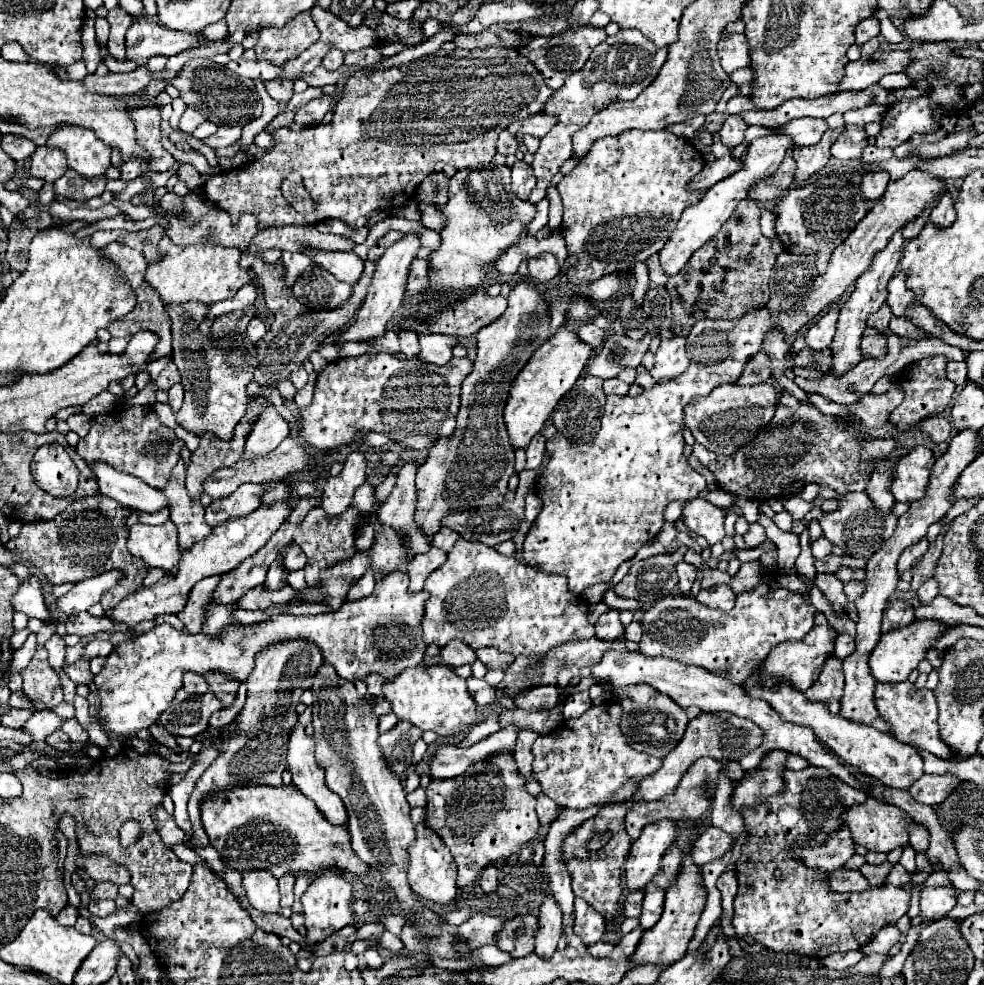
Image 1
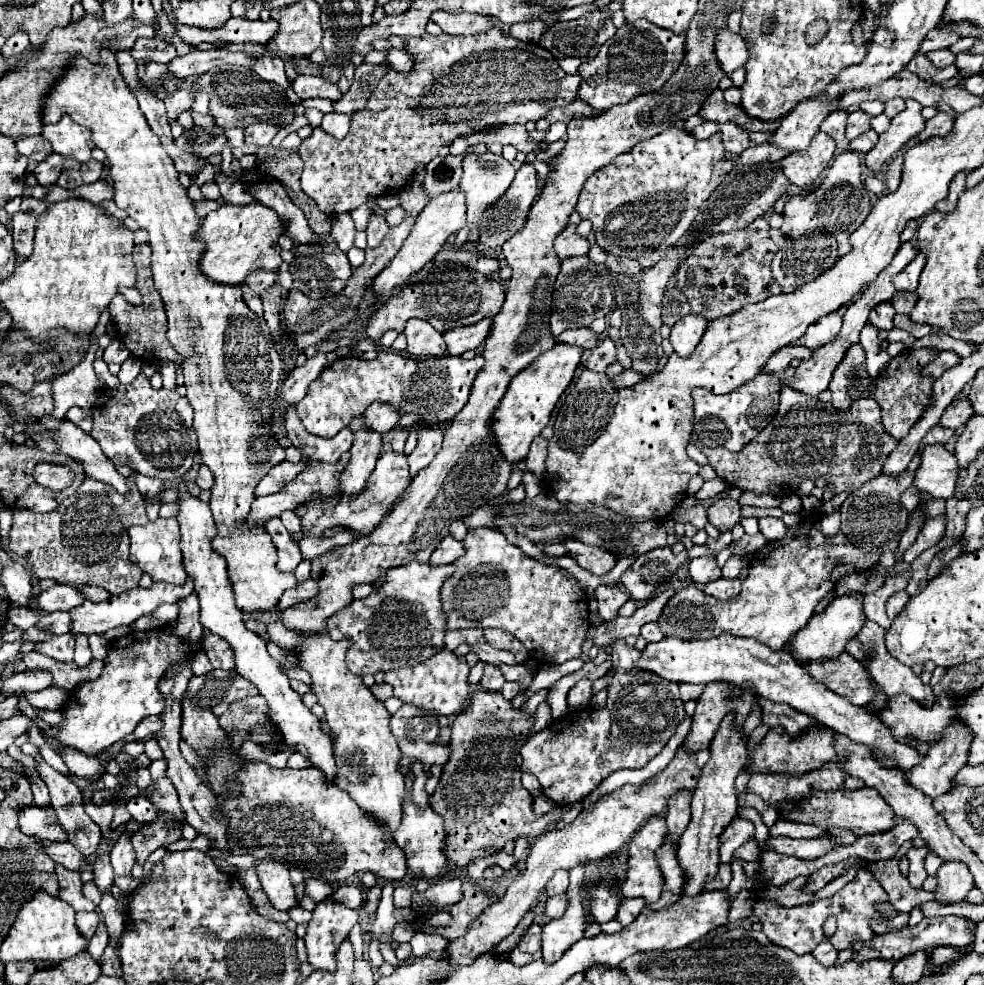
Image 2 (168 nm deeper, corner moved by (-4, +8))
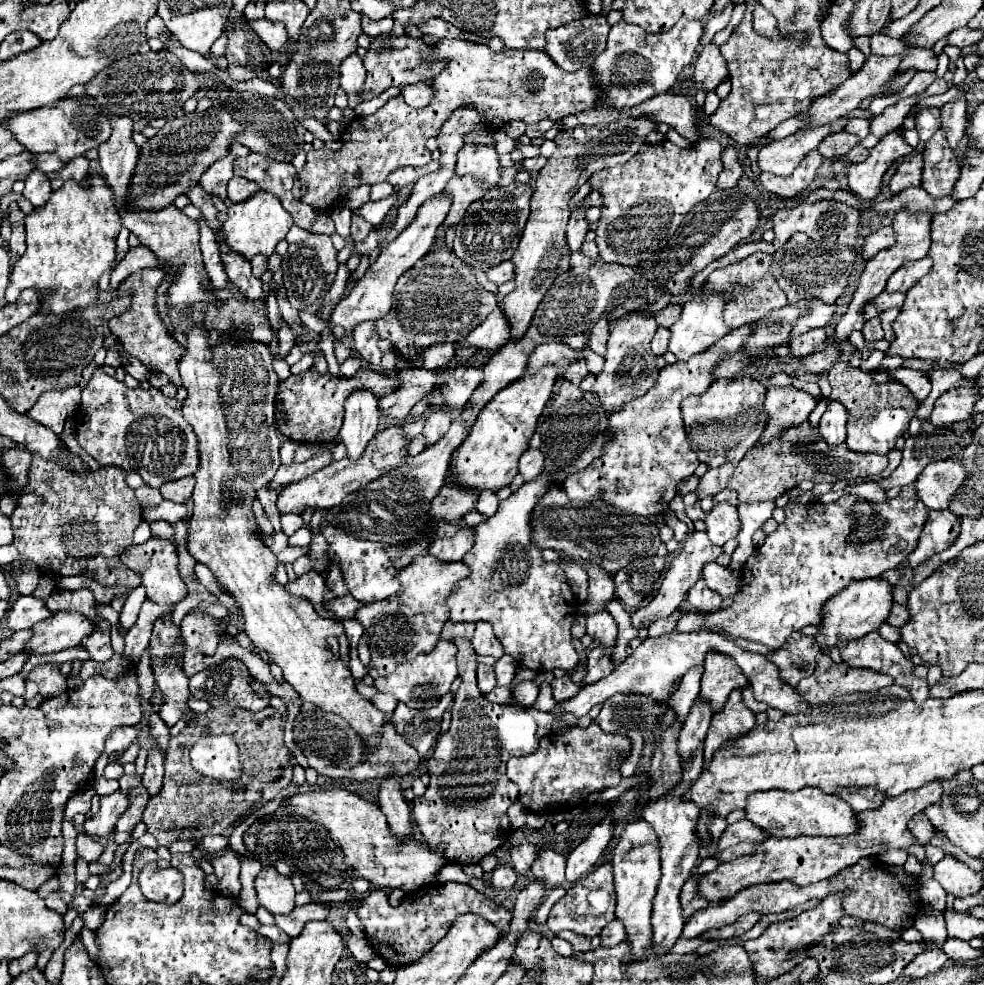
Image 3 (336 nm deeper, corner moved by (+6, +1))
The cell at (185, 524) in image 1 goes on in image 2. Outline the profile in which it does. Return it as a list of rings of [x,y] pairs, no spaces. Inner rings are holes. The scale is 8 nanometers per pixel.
[[[182,484],[178,506],[180,506],[178,524],[180,524],[180,530],[182,530],[184,568],[186,568],[188,576],[194,580],[194,592],[198,594],[198,600],[200,600],[200,624],[204,628],[208,628],[210,632],[218,634],[220,638],[224,638],[232,646],[234,656],[236,656],[236,672],[242,678],[256,684],[260,694],[266,698],[268,712],[270,712],[272,720],[276,722],[278,730],[284,736],[286,748],[294,750],[294,748],[304,746],[310,754],[312,766],[322,770],[326,774],[326,778],[332,780],[336,776],[336,764],[334,764],[334,758],[332,758],[330,738],[320,730],[318,718],[310,712],[310,708],[306,708],[302,704],[300,696],[290,688],[288,676],[282,672],[280,664],[268,654],[266,642],[256,632],[250,632],[244,626],[242,612],[234,604],[234,590],[230,588],[230,580],[228,580],[228,572],[226,572],[226,560],[210,548],[210,542],[216,536],[216,526],[214,526],[212,512],[210,512],[208,504],[204,504],[198,498],[194,498],[192,494],[188,494],[186,486]]]

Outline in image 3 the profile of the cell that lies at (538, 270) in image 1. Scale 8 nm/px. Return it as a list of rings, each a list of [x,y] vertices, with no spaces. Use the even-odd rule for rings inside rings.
[[[578,203],[578,211],[572,213],[572,219],[568,221],[568,227],[566,227],[566,243],[572,253],[580,251],[586,231],[588,231],[588,223],[584,221],[584,209],[582,209],[582,203]]]

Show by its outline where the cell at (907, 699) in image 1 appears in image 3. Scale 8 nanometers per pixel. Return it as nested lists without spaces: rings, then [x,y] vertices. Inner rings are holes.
[[[876,631],[856,639],[856,643],[848,643],[848,647],[840,647],[840,653],[842,653],[842,659],[844,663],[848,663],[850,667],[858,667],[858,669],[870,669],[870,671],[876,671],[876,673],[884,673],[884,675],[890,675],[894,679],[894,685],[900,685],[904,689],[910,691],[912,695],[912,701],[914,703],[924,703],[928,699],[928,683],[924,679],[916,679],[912,675],[912,661],[904,657],[904,653],[898,649],[896,643],[890,643],[886,639],[882,639]]]

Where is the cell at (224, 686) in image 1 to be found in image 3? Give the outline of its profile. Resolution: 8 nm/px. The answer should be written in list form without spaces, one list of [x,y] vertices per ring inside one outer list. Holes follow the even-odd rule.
[[[194,611],[188,613],[182,619],[180,625],[182,631],[182,639],[186,643],[186,647],[190,649],[198,649],[204,655],[214,655],[216,653],[216,631],[212,631],[212,617],[204,611]]]

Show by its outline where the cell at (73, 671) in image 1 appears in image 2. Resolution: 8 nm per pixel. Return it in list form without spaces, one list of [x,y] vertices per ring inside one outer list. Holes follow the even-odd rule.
[[[62,634],[62,636],[52,636],[50,640],[34,644],[36,652],[42,652],[54,660],[60,662],[72,662],[74,656],[74,636],[72,634]]]

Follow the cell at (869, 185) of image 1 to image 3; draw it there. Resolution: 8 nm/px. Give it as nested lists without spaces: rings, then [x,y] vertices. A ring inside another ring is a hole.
[[[914,153],[912,157],[906,157],[898,165],[896,173],[890,179],[892,195],[900,193],[902,189],[908,189],[910,185],[914,185],[914,187],[922,185],[922,155],[920,153]]]

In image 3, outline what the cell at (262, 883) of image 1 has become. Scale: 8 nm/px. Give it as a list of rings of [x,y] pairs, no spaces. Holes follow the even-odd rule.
[[[262,867],[254,879],[258,903],[272,915],[288,915],[294,909],[294,885],[274,867]]]

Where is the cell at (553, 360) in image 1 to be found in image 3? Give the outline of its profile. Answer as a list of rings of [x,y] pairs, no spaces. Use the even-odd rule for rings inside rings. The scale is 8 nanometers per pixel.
[[[544,365],[538,373],[526,373],[510,387],[504,387],[496,397],[478,413],[470,435],[452,455],[450,471],[458,485],[472,487],[476,491],[498,491],[510,485],[518,473],[518,459],[528,449],[528,443],[536,431],[536,421],[542,415],[548,399],[552,397],[554,383],[558,379],[558,365]]]

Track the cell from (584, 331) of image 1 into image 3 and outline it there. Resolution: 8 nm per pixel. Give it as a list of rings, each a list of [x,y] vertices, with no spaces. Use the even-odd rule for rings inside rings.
[[[544,343],[540,347],[536,347],[536,351],[532,353],[532,359],[528,363],[528,373],[536,373],[536,369],[540,369],[542,365],[548,363],[556,363],[560,367],[570,367],[580,355],[566,343]]]

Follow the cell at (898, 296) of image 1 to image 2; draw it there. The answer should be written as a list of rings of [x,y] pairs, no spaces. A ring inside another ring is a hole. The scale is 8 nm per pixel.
[[[922,252],[910,262],[910,266],[906,266],[898,276],[894,276],[894,288],[896,290],[908,290],[908,292],[914,292],[916,286],[918,286],[918,278],[920,278],[920,272],[926,264],[926,256],[922,256]]]

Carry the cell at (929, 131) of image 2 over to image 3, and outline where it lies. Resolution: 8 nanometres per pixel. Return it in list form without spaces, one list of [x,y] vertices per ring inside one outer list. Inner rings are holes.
[[[952,101],[946,107],[940,109],[942,119],[942,131],[946,133],[946,141],[952,149],[958,149],[962,137],[964,137],[964,123],[968,121],[966,103],[964,101]]]

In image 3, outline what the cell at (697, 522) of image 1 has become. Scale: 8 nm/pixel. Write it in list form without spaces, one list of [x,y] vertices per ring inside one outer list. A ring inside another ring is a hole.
[[[716,503],[704,521],[706,533],[714,545],[724,545],[728,539],[734,539],[740,529],[738,511],[728,503]]]

